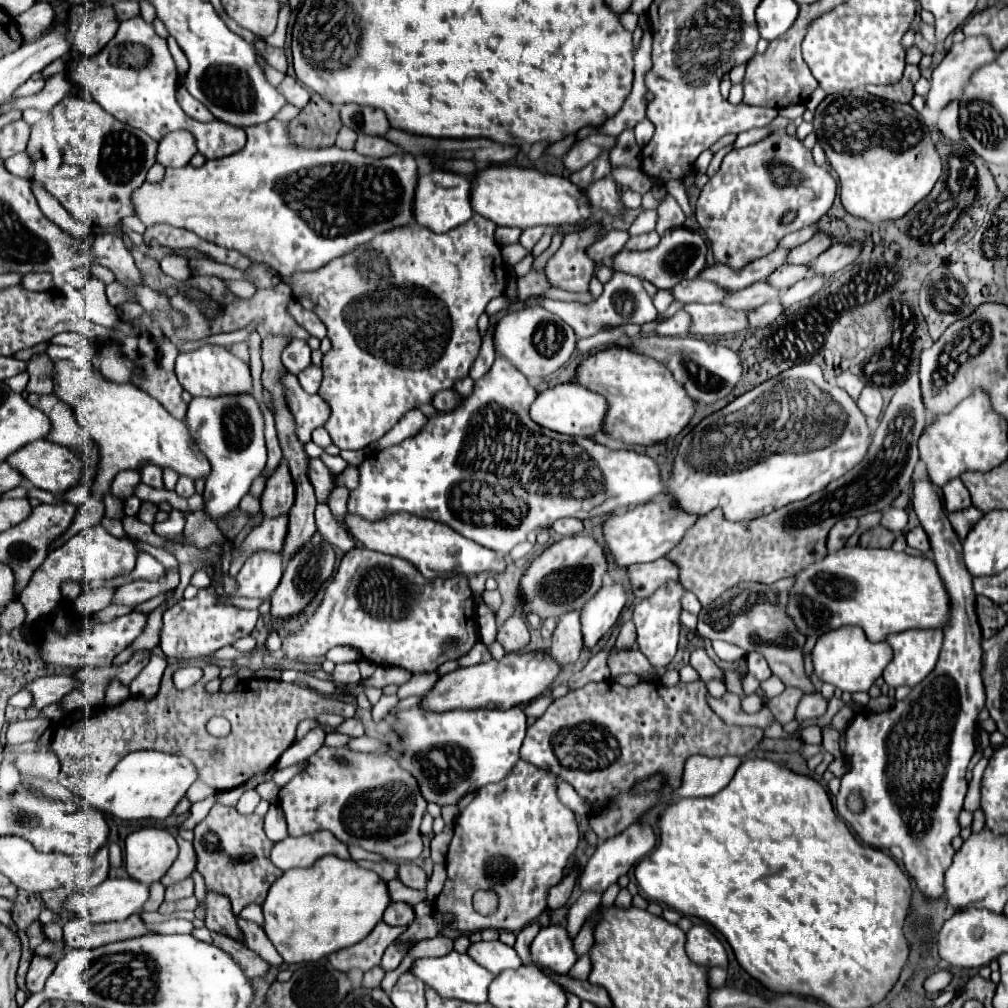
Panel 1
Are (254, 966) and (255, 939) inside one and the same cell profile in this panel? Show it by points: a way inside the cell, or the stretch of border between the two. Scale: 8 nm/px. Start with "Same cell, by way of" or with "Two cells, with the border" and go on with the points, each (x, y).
Two cells, with the border (242, 941), (245, 944), (247, 944), (247, 946), (249, 946), (251, 950), (254, 950), (257, 954), (259, 954), (260, 957), (263, 957), (273, 968)

